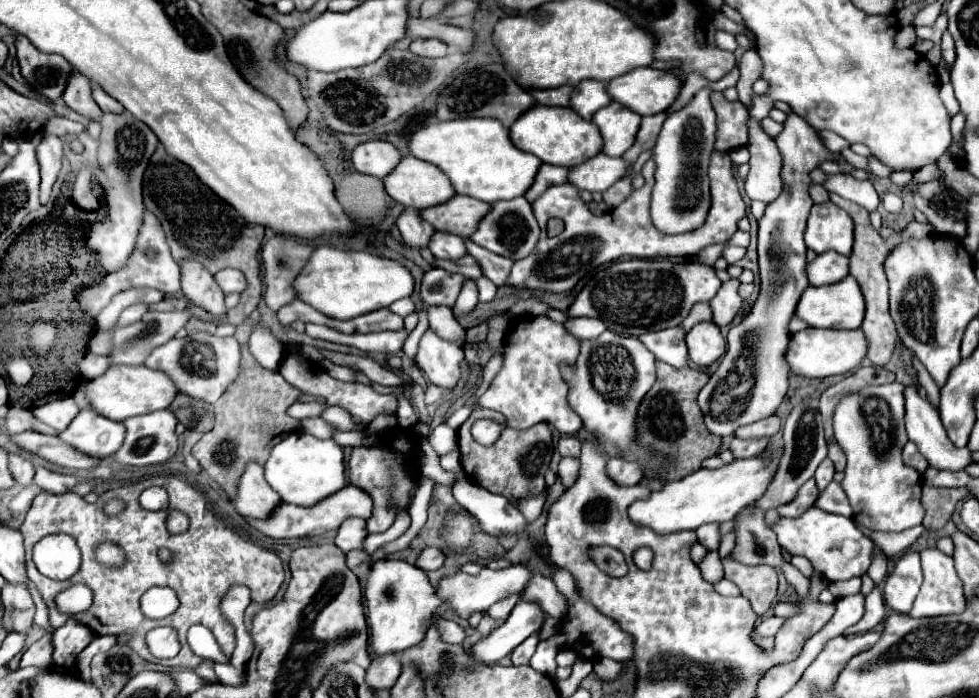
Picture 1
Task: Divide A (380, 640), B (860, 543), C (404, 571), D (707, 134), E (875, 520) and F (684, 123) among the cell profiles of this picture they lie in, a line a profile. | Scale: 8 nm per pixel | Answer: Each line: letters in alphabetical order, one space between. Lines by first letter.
A C
B
D F
E

